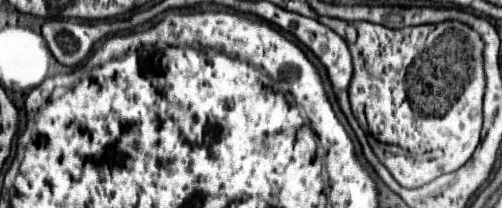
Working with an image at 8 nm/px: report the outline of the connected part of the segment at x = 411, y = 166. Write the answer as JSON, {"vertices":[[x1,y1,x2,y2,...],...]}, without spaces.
{"vertices":[[356,22,356,42,348,42,354,62,354,80,350,82,350,104,364,104,370,134,390,146,388,158,378,158,390,174,406,188,420,188,434,178,458,170,476,150,482,130,484,98,484,42,462,22,438,22,406,28,386,28,370,22]]}

